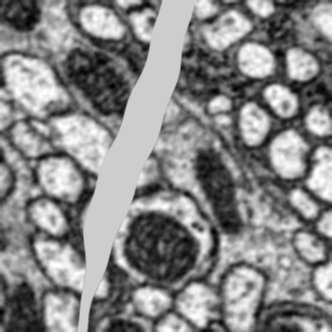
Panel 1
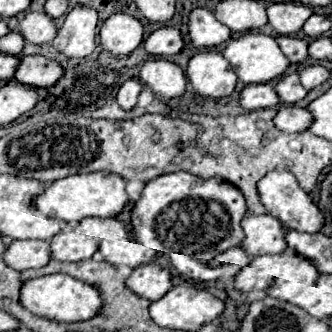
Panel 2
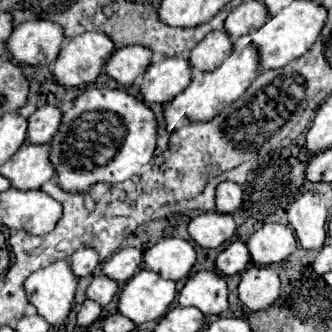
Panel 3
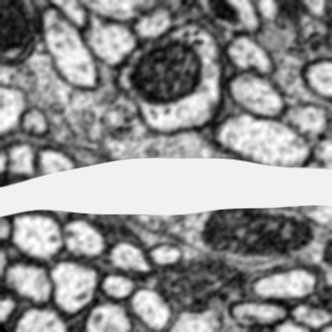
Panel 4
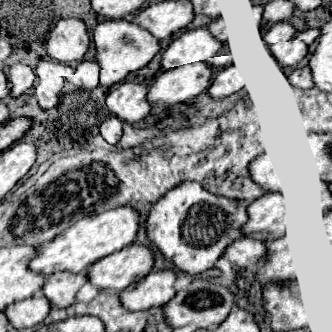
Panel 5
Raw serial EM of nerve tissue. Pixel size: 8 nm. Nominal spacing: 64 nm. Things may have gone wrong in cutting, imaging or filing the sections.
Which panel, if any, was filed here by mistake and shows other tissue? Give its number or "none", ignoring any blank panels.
none

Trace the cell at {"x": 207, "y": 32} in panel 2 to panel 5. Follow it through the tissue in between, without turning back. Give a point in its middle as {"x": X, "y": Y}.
{"x": 120, "y": 48}

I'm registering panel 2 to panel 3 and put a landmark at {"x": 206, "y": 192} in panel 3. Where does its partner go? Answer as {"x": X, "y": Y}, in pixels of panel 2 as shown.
{"x": 144, "y": 114}

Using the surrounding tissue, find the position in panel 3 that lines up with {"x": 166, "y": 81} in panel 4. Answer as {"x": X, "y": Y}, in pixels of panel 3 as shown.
{"x": 104, "y": 140}

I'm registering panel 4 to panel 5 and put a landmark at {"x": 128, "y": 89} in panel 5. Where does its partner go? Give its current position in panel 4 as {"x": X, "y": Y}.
{"x": 122, "y": 265}

